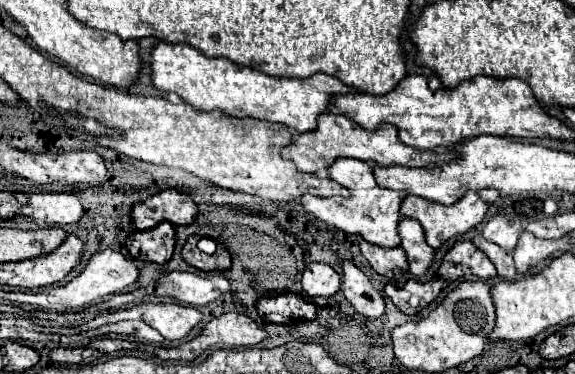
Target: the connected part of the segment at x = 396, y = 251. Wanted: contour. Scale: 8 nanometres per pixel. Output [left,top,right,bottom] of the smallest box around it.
[357,236,407,278]

